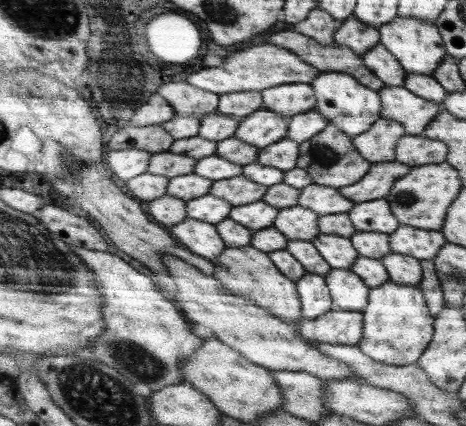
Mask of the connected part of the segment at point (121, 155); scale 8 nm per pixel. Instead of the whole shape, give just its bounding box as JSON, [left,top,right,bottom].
[106,149,152,182]

